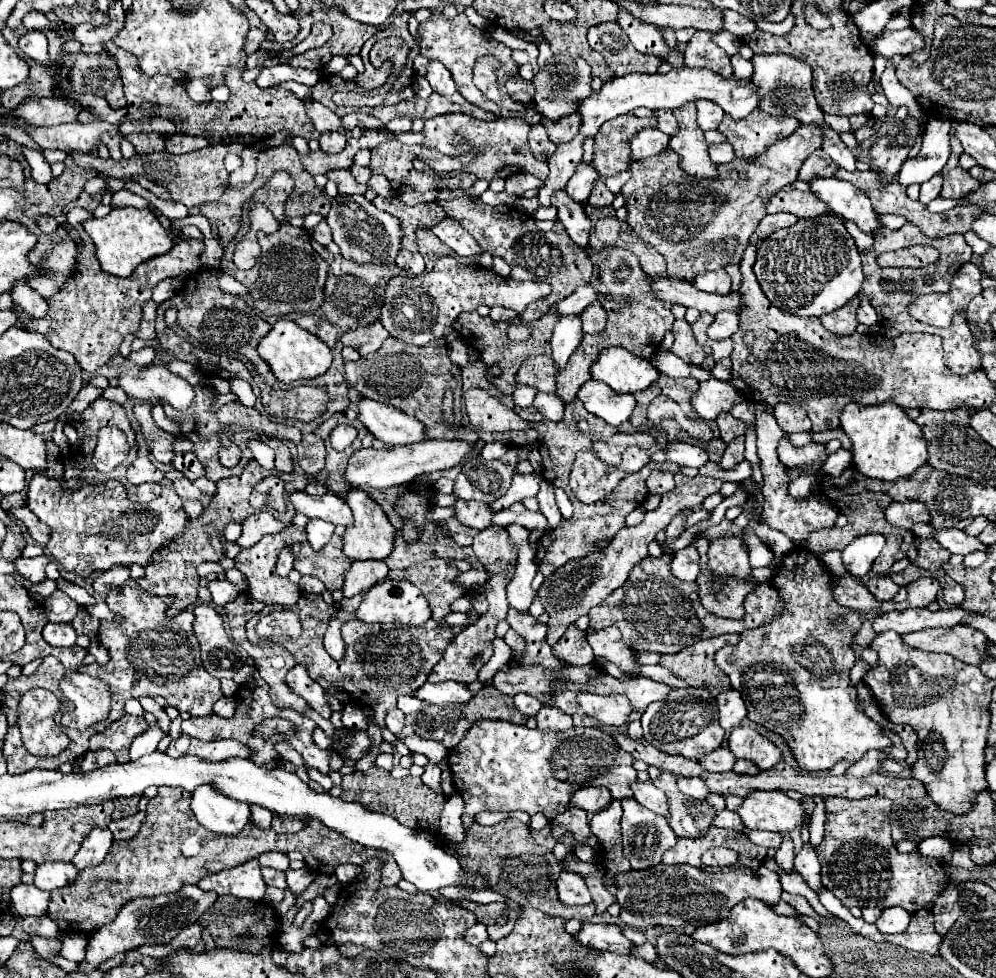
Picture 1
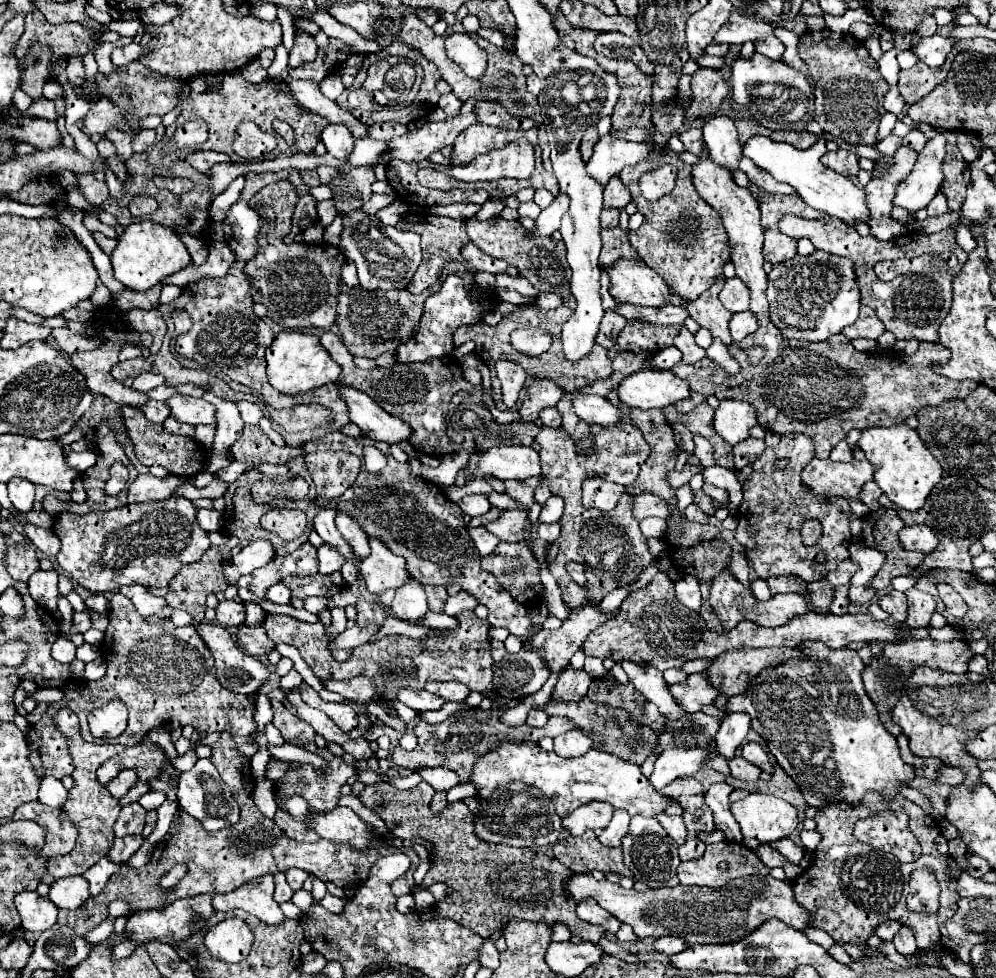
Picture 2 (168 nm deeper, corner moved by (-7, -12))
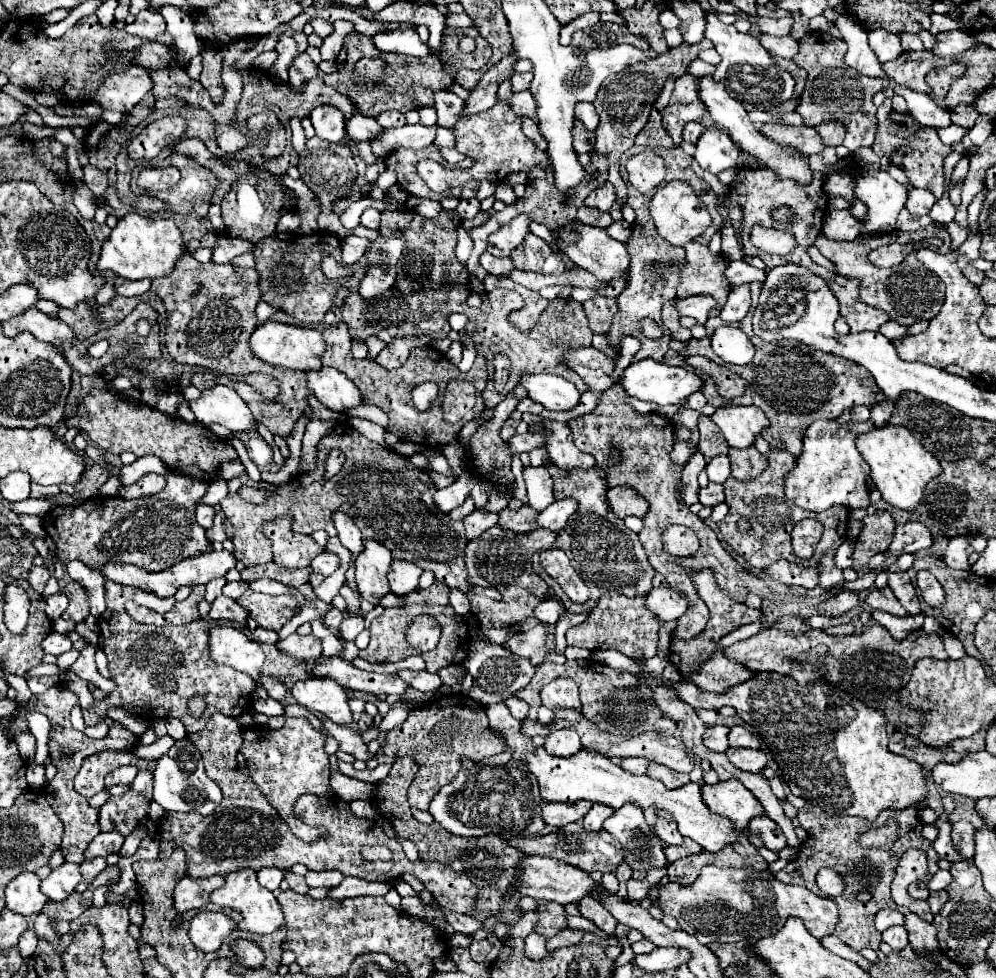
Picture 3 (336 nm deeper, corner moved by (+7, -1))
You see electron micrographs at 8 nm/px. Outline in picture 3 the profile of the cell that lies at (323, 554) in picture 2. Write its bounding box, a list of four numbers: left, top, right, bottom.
[310,550,340,576]

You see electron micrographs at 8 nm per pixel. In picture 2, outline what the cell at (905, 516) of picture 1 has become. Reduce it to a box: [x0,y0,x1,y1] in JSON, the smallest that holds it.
[900,525,938,555]

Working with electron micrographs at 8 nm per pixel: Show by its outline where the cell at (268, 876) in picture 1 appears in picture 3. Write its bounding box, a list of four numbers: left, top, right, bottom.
[258,868,284,890]

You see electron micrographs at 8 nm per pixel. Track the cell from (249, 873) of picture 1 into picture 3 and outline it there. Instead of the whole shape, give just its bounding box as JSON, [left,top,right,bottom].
[210,868,284,934]

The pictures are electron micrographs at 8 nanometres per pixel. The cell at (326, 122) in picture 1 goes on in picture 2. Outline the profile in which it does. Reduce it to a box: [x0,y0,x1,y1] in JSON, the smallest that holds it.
[340,139,388,173]

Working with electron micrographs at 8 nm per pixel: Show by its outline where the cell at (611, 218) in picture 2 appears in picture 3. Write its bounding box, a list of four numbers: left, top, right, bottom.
[578,206,612,228]

